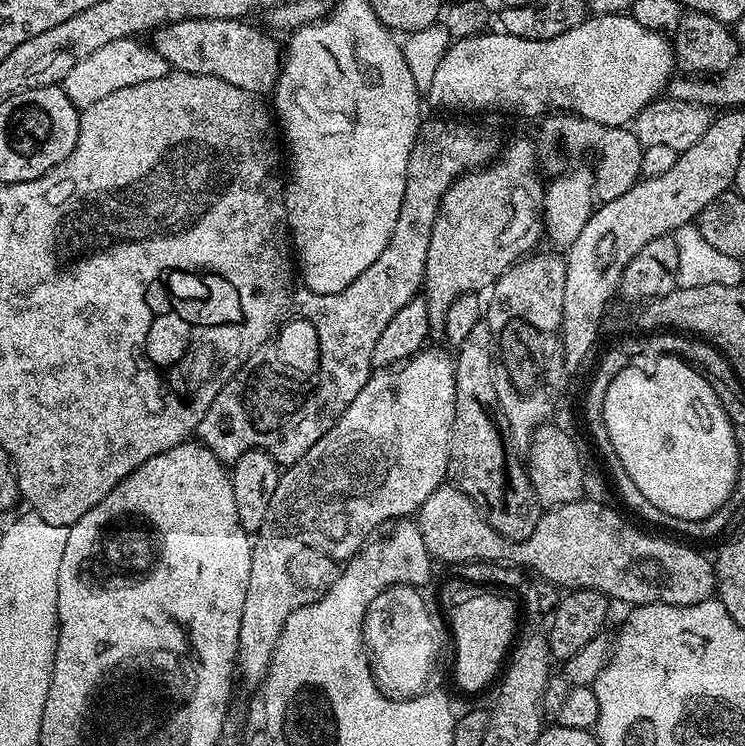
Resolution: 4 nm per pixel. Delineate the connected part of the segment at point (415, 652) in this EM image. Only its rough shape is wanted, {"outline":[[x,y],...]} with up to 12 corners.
{"outline":[[429,580],[364,604],[368,680],[392,704],[425,691],[449,643]]}

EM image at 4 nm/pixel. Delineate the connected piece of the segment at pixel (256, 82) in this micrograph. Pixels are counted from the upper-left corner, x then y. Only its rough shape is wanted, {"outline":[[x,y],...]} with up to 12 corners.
{"outline":[[183,20],[154,33],[177,72],[255,96],[280,77],[282,44],[238,20]]}

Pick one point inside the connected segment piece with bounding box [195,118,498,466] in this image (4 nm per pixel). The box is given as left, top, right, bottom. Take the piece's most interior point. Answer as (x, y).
(281, 406)

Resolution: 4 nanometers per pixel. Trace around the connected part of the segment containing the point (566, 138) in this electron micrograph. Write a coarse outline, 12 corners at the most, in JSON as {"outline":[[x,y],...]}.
{"outline":[[575,114],[539,121],[541,149],[596,155],[594,192],[622,198],[641,179],[631,127]]}

